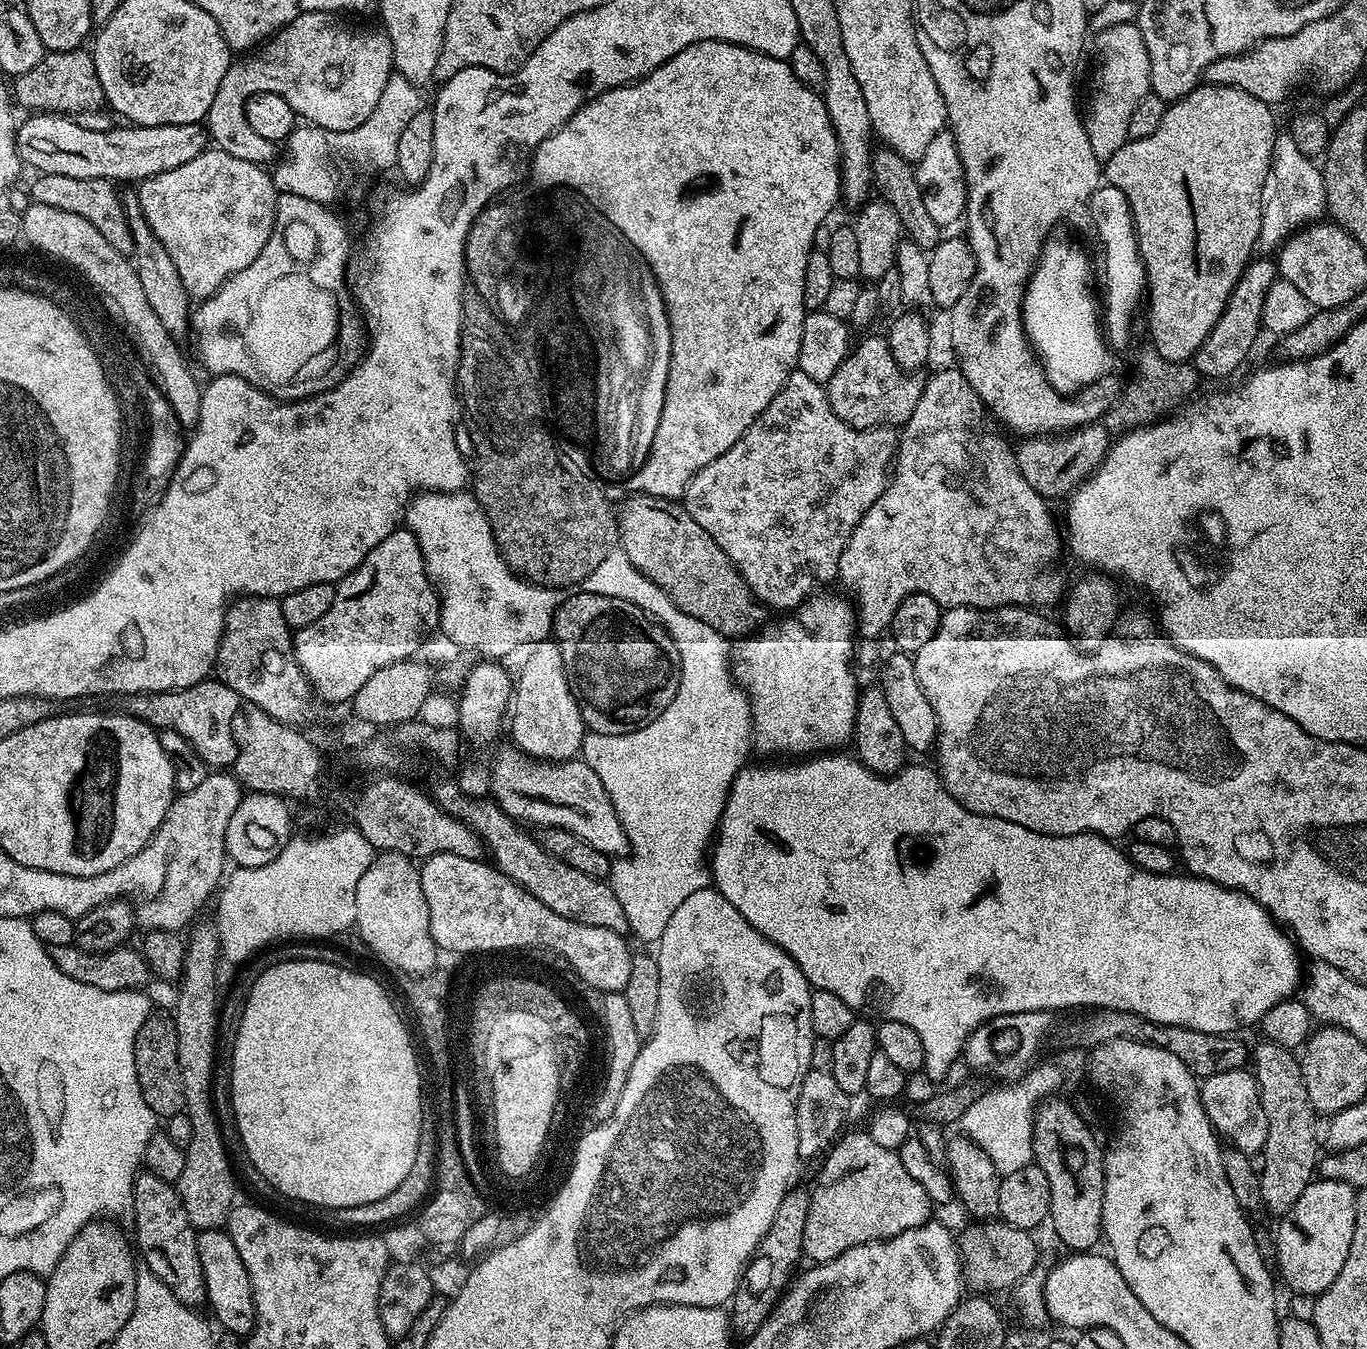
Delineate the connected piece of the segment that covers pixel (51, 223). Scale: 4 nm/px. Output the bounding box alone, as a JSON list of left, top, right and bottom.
[21,202,202,430]

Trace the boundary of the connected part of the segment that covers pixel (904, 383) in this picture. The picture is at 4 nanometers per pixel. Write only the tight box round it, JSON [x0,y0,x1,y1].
[826,335,921,428]

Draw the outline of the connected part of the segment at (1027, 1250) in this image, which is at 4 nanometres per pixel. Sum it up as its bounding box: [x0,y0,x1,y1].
[959,1222,1037,1294]

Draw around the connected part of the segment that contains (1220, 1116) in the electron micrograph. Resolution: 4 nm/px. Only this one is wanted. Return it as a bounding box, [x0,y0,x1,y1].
[1200,1067,1266,1153]

